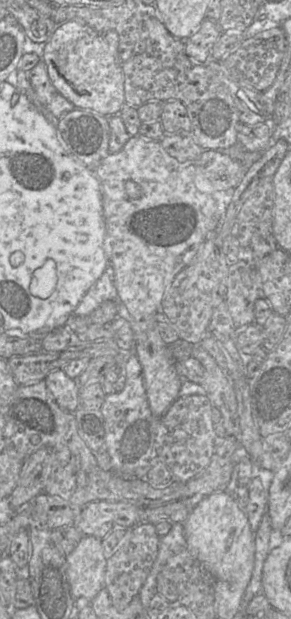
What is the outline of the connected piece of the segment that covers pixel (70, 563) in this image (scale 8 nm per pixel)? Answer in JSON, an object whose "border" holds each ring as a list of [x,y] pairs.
{"border":[[[83,535],[65,562],[73,598],[90,602],[105,586],[107,558],[101,539]]]}

